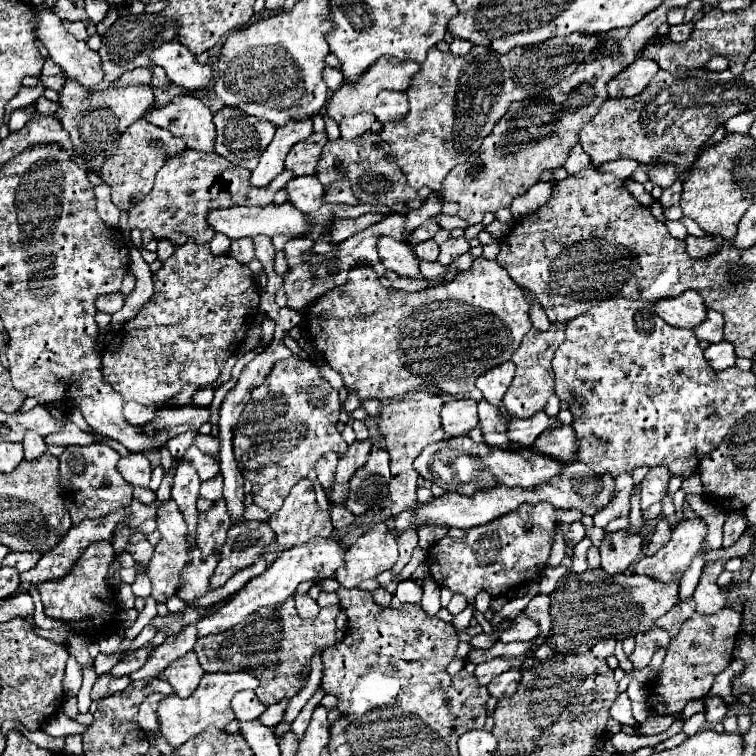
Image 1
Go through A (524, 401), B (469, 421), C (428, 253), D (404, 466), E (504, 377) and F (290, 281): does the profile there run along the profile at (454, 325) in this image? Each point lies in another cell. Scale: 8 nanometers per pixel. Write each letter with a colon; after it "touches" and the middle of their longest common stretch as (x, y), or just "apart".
A: touches (520, 342)
B: touches (457, 398)
C: apart
D: touches (414, 390)
E: touches (490, 369)
F: touches (328, 290)

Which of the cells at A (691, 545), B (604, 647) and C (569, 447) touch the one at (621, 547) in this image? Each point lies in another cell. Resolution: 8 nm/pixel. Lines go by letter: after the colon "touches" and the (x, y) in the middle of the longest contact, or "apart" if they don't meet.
A: touches (635, 562)
B: apart
C: apart

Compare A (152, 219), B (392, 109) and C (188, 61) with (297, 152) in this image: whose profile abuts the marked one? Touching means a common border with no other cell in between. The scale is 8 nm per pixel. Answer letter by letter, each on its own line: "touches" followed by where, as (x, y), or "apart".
A: touches (291, 170)
B: apart
C: apart

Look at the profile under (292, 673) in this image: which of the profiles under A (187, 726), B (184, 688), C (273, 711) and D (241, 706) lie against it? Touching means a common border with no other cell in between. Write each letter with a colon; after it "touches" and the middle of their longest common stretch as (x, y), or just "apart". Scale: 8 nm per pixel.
A: touches (238, 671)
B: touches (199, 661)
C: touches (277, 701)
D: touches (259, 699)

